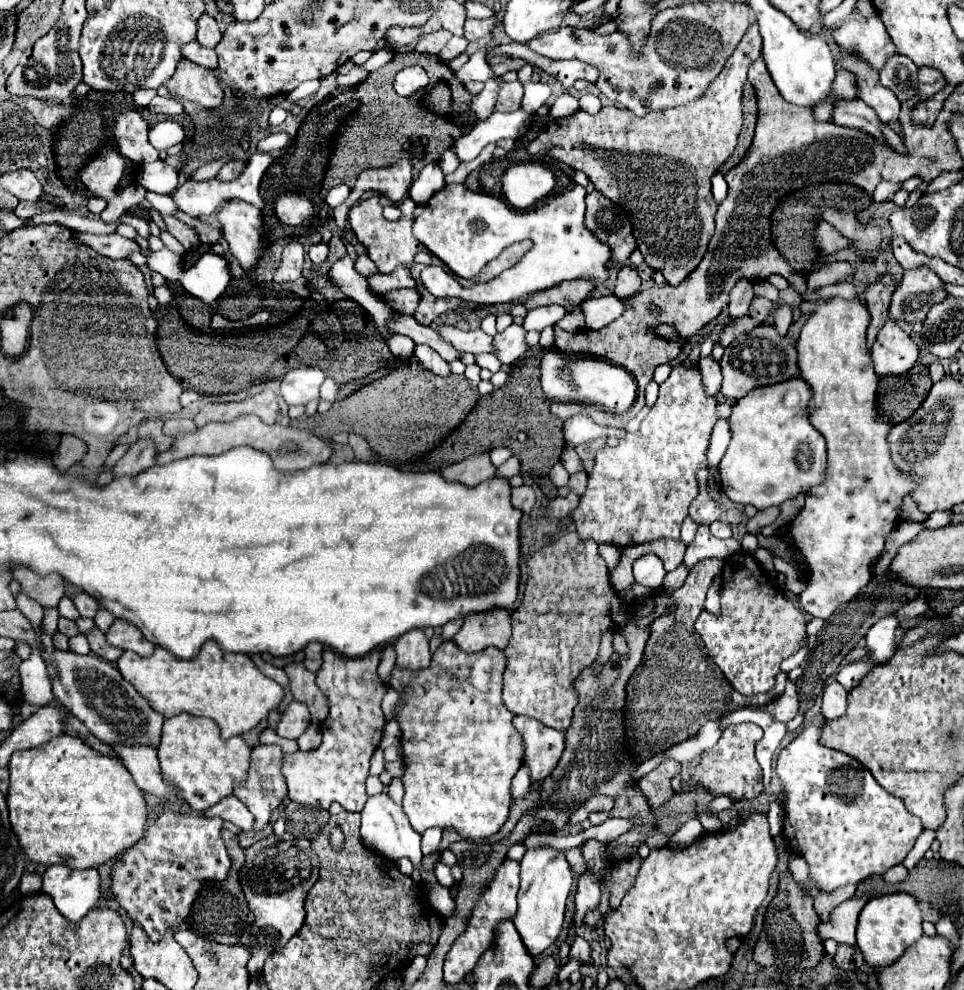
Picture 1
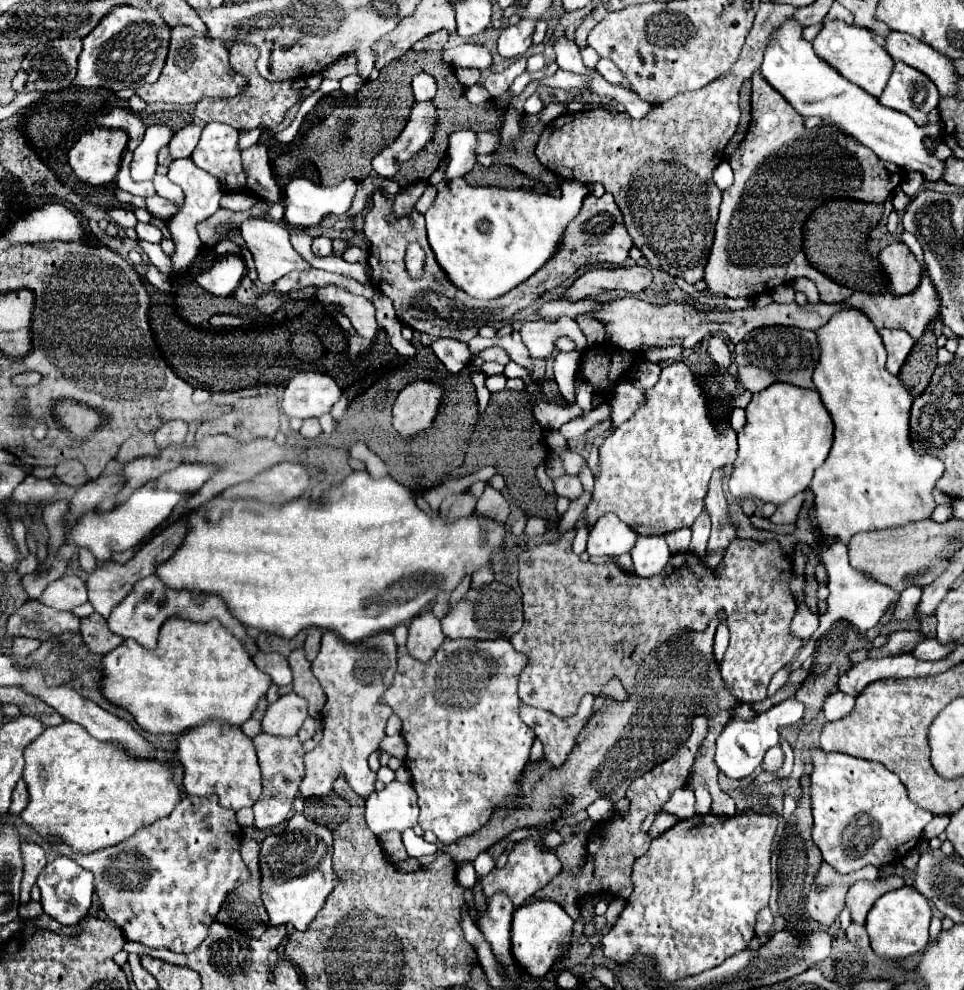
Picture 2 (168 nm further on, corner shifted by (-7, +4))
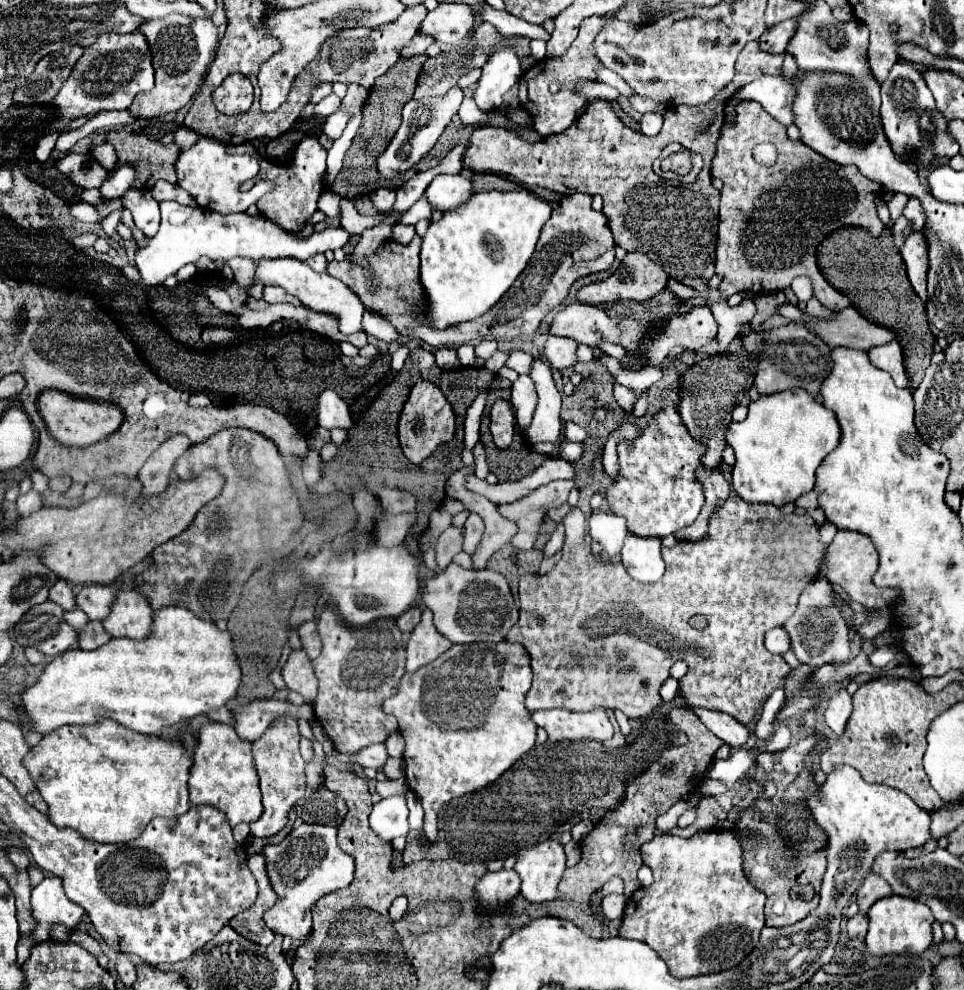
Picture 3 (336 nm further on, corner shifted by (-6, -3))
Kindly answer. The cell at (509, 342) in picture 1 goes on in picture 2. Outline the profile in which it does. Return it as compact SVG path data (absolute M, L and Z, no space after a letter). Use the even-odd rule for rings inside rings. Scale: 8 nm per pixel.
M558 318L556 322L546 322L546 320L532 320L524 322L520 328L520 336L524 340L524 346L528 348L532 358L548 358L554 352L554 340L558 336L568 336L574 340L578 350L588 348L586 336L572 318Z

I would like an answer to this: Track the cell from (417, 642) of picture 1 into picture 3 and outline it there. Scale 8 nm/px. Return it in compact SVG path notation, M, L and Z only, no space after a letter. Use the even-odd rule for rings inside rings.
M423 609L419 625L413 629L407 643L407 671L413 673L419 667L431 663L439 655L451 649L451 641L445 639L433 625L433 615L429 609Z

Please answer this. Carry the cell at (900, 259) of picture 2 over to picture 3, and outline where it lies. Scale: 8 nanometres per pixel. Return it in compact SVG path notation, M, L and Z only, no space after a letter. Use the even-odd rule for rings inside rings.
M915 231L901 247L901 257L907 265L909 281L921 301L927 299L927 241L923 231Z

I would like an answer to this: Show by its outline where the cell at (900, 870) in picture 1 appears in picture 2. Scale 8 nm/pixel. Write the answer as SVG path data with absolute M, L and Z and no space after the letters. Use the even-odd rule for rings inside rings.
M888 876L888 878L880 878L874 882L856 882L848 894L846 894L846 908L850 910L850 918L856 924L864 924L866 922L866 914L870 912L870 908L874 906L874 902L890 892L890 890L898 890L902 888L906 882L900 876Z

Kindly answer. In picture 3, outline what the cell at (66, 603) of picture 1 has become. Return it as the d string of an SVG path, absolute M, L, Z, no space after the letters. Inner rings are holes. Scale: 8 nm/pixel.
M71 609L71 611L63 611L63 617L65 617L65 621L75 629L75 631L79 631L79 629L83 629L83 625L89 621L87 619L87 615L81 611L81 609Z

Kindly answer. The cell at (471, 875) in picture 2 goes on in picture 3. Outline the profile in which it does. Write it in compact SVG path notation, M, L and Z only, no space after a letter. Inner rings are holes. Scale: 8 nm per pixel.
M499 869L495 873L487 873L475 887L475 893L479 895L479 903L483 909L495 907L503 909L509 905L509 901L519 893L521 879L515 869Z

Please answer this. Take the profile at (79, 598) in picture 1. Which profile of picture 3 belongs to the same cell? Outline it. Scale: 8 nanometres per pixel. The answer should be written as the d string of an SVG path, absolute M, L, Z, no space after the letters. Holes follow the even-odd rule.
M59 579L59 581L49 589L49 599L51 599L53 603L61 605L65 611L77 607L77 605L75 605L75 595L73 595L69 583L63 581L63 579Z

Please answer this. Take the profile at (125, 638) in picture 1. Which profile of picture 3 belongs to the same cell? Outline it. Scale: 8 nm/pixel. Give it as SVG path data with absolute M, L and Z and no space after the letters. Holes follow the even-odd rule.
M121 589L119 595L115 595L115 603L111 603L107 619L103 619L103 627L111 637L141 641L151 631L151 615L153 609L141 593L133 589Z

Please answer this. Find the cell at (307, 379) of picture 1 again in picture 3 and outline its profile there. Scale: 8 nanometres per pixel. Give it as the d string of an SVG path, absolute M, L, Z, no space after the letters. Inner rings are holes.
M325 389L321 395L319 395L319 403L317 403L317 421L319 421L319 427L325 427L325 429L333 429L333 427L339 427L339 429L351 429L353 421L351 421L351 413L349 413L349 407L347 403L331 389Z

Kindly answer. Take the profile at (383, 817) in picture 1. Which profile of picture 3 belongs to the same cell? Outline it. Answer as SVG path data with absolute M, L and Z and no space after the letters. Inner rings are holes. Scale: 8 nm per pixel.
M387 797L373 805L373 811L369 815L371 829L385 841L391 841L395 837L407 837L409 823L407 823L407 805L405 797Z

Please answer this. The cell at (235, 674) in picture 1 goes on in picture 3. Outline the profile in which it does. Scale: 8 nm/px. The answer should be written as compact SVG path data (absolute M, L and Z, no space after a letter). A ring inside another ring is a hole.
M163 607L153 611L151 635L147 635L145 641L117 637L95 651L71 649L57 655L45 665L35 685L27 687L23 695L19 695L17 705L25 713L21 729L29 733L35 731L47 735L49 731L69 723L85 725L95 721L95 717L111 717L137 733L159 735L163 727L179 723L181 719L191 719L211 709L219 709L235 697L239 685L241 671L233 653L231 635L227 631L219 631L213 623L201 621L183 607Z

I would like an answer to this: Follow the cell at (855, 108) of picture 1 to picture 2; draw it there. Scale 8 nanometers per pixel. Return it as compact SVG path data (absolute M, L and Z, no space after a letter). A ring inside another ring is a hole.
M788 18L780 24L768 40L764 62L760 66L762 76L804 116L820 116L830 126L836 126L858 142L868 146L880 160L894 162L904 170L918 170L926 180L940 180L944 174L944 162L938 160L926 146L926 128L920 128L910 116L884 108L878 98L864 92L856 84L848 82L836 68L816 56L812 42L802 38L800 24Z

